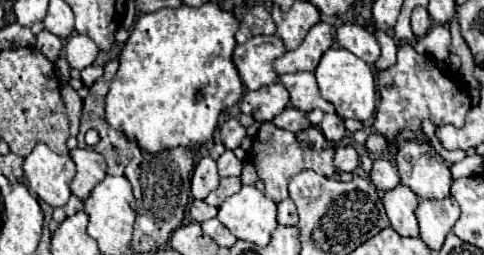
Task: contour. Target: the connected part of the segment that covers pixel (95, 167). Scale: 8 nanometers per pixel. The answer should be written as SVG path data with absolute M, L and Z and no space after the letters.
M79 147L73 149L69 155L77 165L77 175L71 183L71 193L81 201L85 201L89 193L95 189L95 185L99 185L107 175L105 159L101 153L93 149L79 149Z

